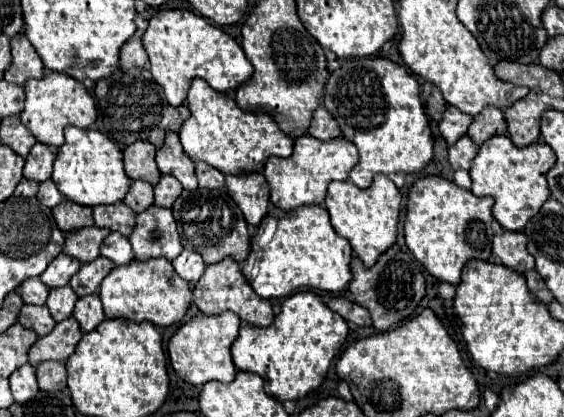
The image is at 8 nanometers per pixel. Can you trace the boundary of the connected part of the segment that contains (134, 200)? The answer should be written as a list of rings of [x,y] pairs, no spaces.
[[[132,181],[132,187],[130,187],[124,203],[136,213],[142,209],[146,211],[146,207],[154,205],[154,187],[144,181]]]

